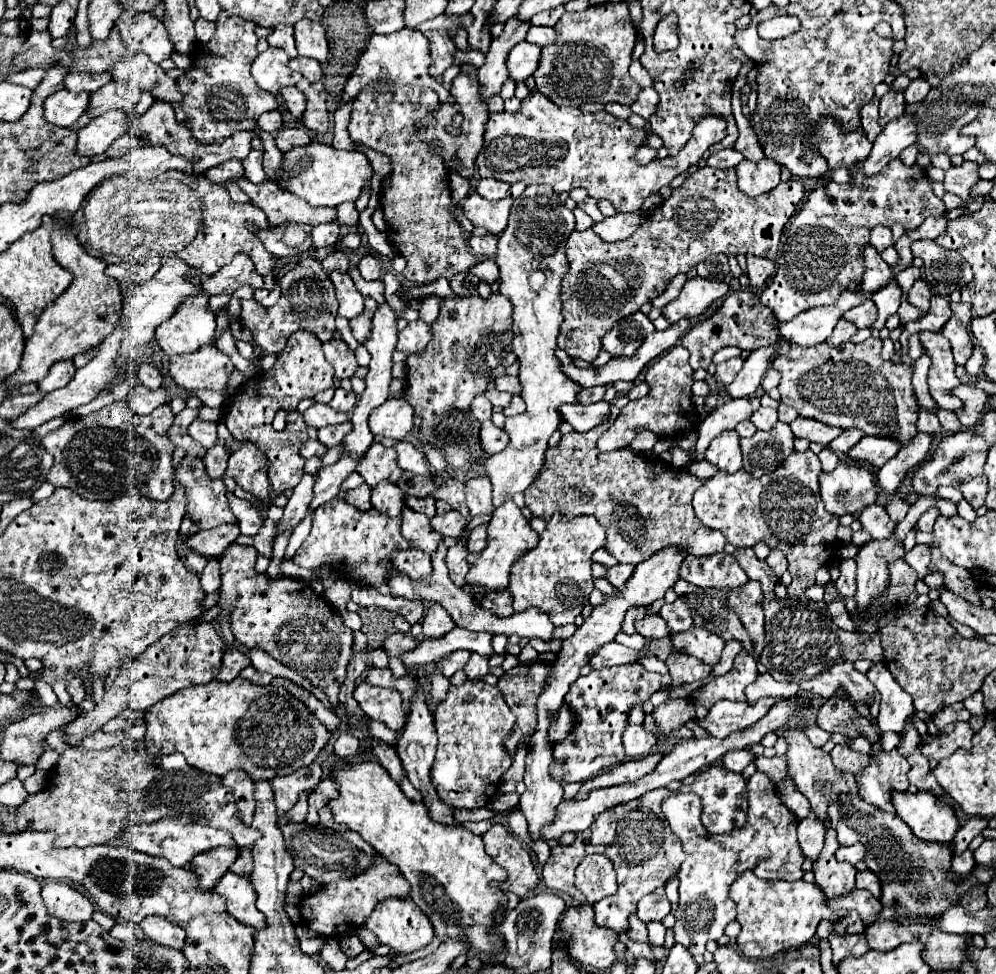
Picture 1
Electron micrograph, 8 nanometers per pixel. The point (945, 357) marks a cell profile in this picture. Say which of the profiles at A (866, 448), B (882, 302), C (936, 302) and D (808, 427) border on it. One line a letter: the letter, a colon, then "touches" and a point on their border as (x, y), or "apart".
A: apart
B: apart
C: touches (930, 330)
D: apart

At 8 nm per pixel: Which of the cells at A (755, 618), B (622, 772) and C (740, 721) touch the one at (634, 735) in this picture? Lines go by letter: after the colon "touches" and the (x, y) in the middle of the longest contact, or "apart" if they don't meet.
A: apart
B: touches (642, 756)
C: apart

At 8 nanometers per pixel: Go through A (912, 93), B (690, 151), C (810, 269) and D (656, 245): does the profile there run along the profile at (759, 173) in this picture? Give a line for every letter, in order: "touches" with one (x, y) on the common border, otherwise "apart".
A: apart
B: apart
C: apart
D: touches (748, 194)

